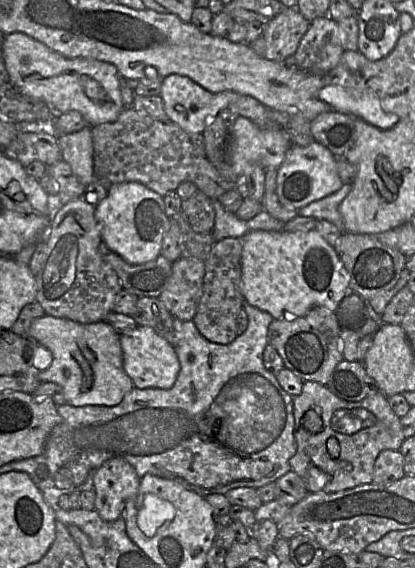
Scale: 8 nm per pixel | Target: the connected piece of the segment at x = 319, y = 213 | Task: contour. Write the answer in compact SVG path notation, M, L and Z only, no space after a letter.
M344 184L335 193L304 206L299 210L299 214L317 220L327 220L333 223L343 234L345 233L345 229L344 221L340 213L340 205L351 190L352 185Z

